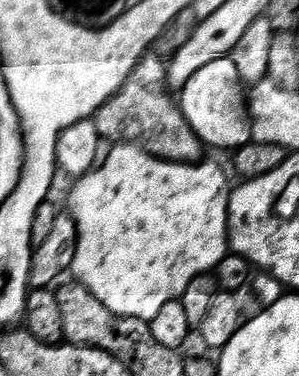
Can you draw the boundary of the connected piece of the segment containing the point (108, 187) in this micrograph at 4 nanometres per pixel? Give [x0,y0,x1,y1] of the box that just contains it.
[69,144,229,323]

